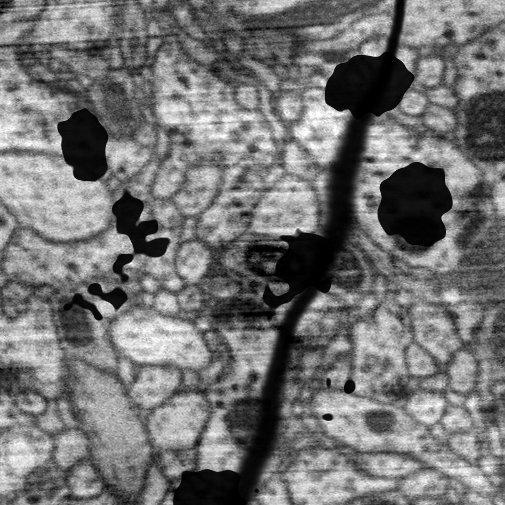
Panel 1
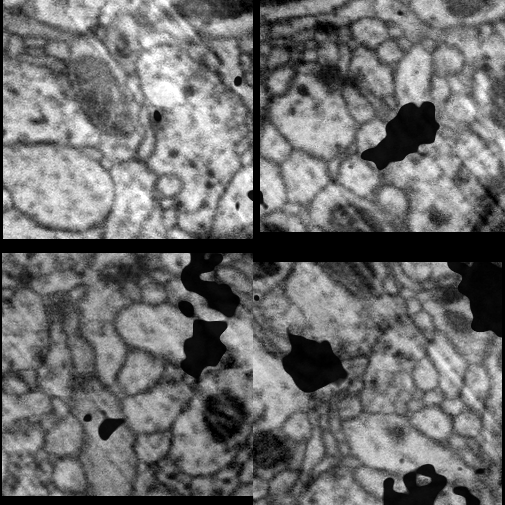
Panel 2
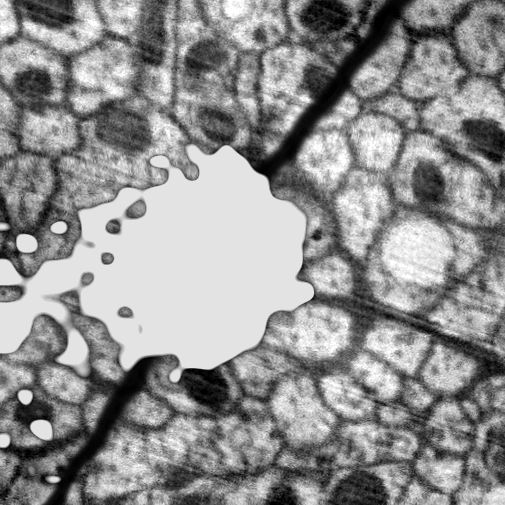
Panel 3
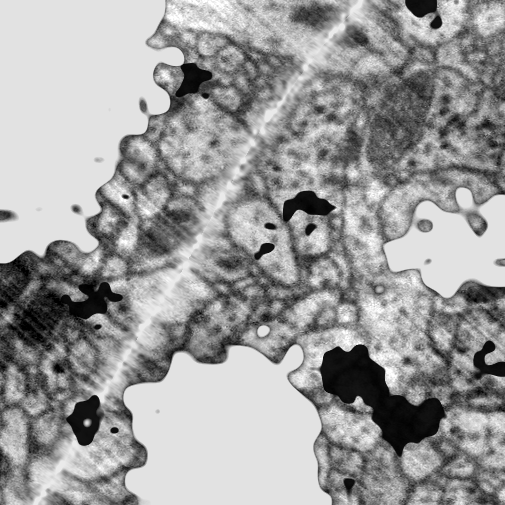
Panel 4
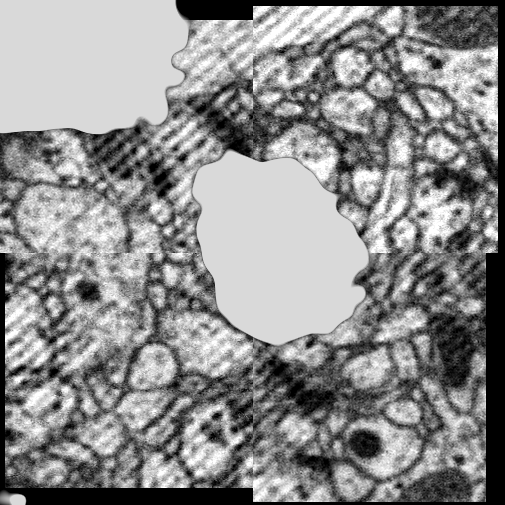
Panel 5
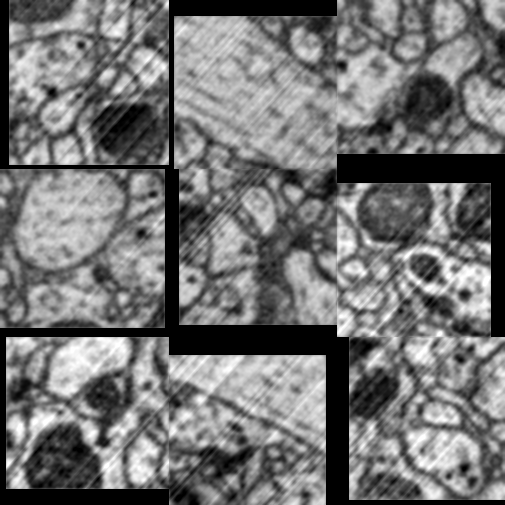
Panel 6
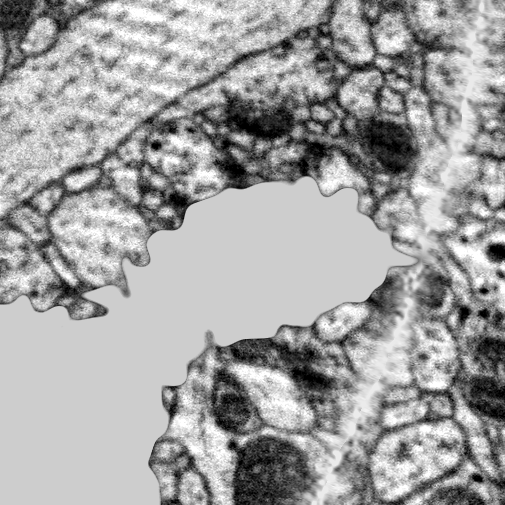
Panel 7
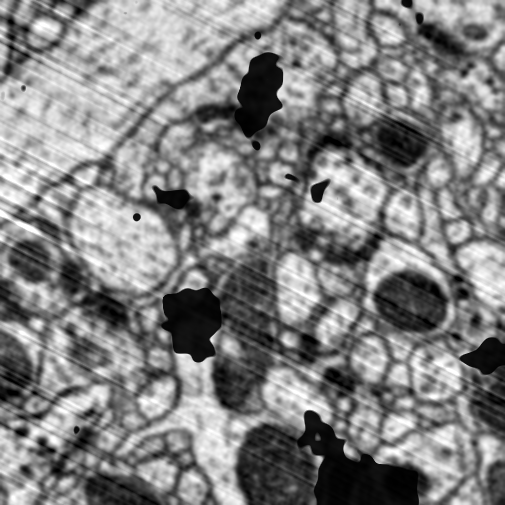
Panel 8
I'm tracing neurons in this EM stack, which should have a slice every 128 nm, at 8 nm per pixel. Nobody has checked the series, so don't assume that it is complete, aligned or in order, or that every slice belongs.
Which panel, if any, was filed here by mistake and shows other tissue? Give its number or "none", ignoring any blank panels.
3

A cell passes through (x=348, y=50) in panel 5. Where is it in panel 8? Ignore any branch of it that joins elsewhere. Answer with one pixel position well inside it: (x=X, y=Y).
(x=363, y=103)

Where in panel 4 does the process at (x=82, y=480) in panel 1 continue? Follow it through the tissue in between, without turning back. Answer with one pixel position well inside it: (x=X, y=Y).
(x=422, y=502)

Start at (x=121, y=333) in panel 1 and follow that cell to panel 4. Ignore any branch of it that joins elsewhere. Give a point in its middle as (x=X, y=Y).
(x=313, y=359)

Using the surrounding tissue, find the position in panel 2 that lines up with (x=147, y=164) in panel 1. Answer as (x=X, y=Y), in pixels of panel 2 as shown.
(x=134, y=145)

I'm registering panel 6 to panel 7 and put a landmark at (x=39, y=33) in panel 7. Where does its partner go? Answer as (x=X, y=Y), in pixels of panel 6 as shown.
(x=299, y=40)

